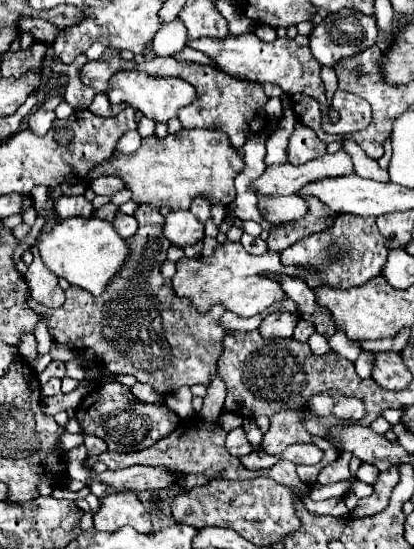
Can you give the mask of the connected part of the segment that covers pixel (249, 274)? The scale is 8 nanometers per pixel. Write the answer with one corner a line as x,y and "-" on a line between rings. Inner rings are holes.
226,241
210,257
182,257
178,261
178,271
172,277
172,287
178,297
192,299
194,307
198,307
198,311
202,313
208,311
212,305
222,303
226,309
238,313
240,317
252,317
268,313
274,303
286,299
286,293
282,291
274,275
302,277
308,273
316,275
318,271
302,265
282,265
278,251
266,251
264,255
254,257
248,251
244,251
240,243

